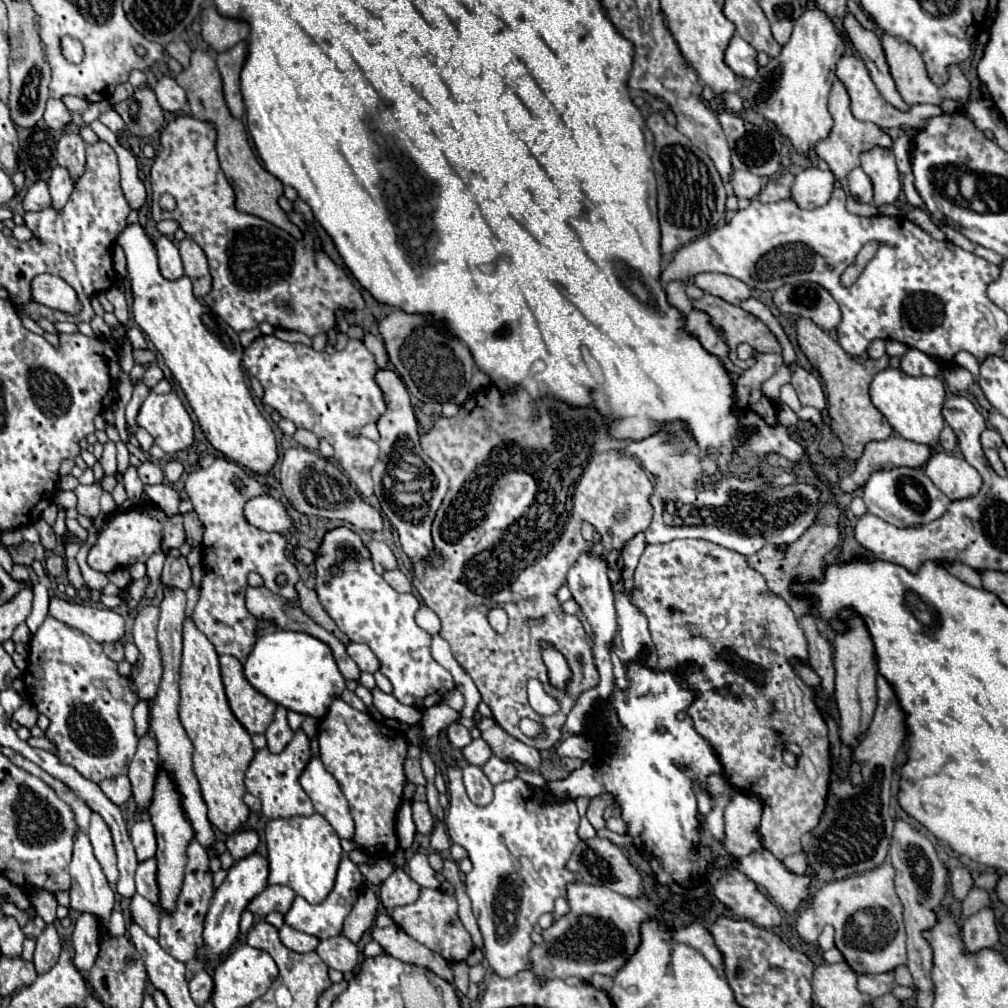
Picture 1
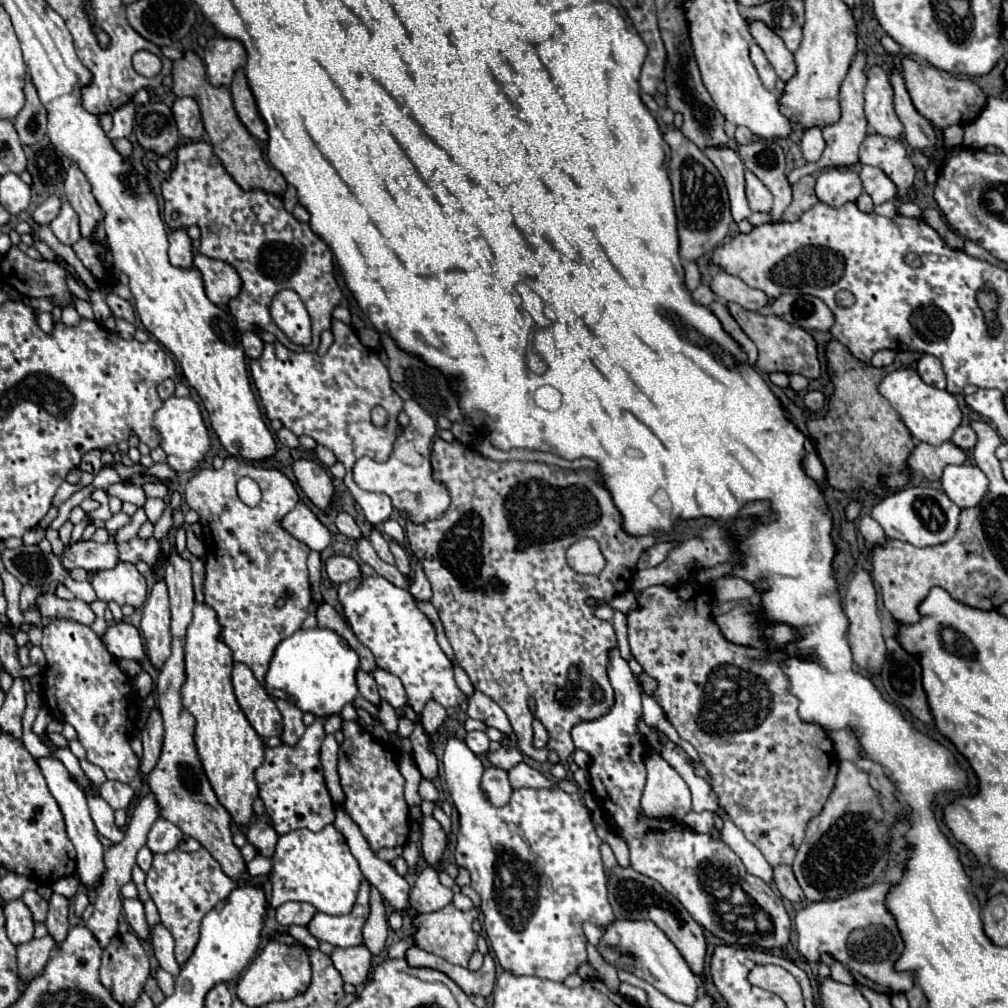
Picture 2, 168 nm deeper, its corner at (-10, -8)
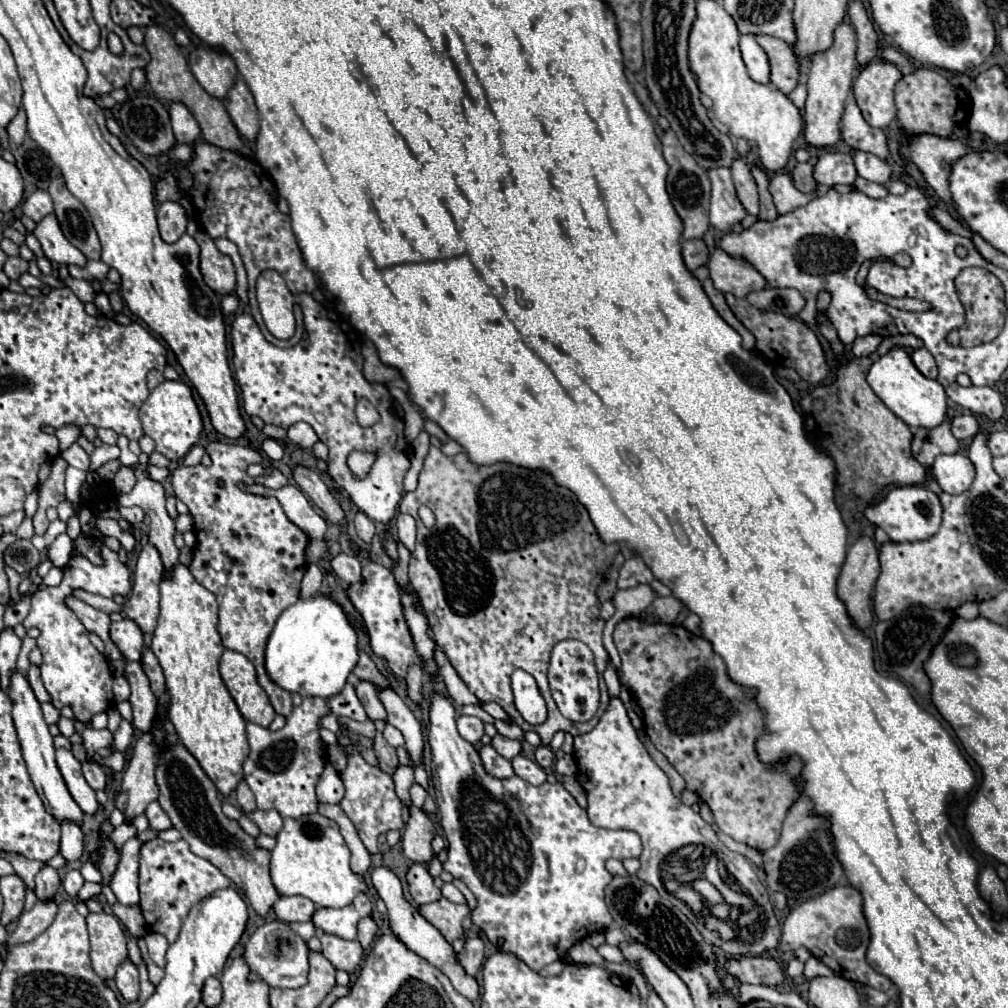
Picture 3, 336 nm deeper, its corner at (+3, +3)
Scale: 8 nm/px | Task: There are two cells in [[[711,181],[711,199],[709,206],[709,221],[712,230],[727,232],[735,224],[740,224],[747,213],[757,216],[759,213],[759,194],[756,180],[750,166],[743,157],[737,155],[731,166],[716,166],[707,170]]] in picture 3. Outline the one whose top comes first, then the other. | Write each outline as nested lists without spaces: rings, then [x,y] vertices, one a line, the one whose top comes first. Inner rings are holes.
[[[737,155],[732,160],[731,172],[738,199],[747,213],[757,216],[759,213],[759,194],[750,166],[745,163],[743,157]]]
[[[716,166],[707,170],[711,181],[711,199],[709,206],[709,221],[712,230],[727,232],[735,224],[740,224],[747,211],[737,197],[732,179],[731,166]]]

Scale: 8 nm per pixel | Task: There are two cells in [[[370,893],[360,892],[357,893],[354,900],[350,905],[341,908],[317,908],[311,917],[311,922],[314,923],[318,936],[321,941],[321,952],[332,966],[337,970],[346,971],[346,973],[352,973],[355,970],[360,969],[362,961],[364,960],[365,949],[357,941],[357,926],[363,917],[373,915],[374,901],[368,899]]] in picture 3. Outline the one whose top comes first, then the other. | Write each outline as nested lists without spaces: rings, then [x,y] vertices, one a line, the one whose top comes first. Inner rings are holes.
[[[357,893],[350,905],[341,908],[317,908],[311,917],[318,932],[357,940],[357,926],[363,917],[373,915],[374,901],[368,899],[370,893]]]
[[[324,932],[318,933],[321,941],[321,952],[337,970],[352,973],[360,969],[364,960],[365,949],[357,940],[341,939]]]

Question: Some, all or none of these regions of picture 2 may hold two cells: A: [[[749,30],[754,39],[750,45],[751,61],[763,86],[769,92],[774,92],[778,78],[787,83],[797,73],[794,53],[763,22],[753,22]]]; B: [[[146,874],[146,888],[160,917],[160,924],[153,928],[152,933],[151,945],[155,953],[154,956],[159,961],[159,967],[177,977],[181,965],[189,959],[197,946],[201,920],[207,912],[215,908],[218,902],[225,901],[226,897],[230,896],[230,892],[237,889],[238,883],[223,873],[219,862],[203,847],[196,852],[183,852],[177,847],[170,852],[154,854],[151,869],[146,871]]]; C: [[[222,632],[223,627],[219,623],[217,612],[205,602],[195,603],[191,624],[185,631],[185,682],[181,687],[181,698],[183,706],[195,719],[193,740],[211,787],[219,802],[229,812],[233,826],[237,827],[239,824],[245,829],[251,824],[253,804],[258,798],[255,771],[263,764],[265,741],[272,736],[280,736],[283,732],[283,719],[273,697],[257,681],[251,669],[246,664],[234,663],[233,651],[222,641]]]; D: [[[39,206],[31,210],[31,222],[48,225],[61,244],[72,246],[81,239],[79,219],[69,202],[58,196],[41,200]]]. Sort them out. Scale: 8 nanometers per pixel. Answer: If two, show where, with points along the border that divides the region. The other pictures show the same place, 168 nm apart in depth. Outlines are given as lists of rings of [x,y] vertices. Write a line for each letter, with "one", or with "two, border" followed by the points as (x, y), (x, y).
A: two, border (753, 42), (763, 52), (778, 77)
B: two, border (160, 923), (173, 938), (173, 955), (180, 965)
C: two, border (234, 663), (231, 670), (231, 684), (236, 702), (250, 725), (264, 741)
D: two, border (62, 198), (58, 213), (47, 224)

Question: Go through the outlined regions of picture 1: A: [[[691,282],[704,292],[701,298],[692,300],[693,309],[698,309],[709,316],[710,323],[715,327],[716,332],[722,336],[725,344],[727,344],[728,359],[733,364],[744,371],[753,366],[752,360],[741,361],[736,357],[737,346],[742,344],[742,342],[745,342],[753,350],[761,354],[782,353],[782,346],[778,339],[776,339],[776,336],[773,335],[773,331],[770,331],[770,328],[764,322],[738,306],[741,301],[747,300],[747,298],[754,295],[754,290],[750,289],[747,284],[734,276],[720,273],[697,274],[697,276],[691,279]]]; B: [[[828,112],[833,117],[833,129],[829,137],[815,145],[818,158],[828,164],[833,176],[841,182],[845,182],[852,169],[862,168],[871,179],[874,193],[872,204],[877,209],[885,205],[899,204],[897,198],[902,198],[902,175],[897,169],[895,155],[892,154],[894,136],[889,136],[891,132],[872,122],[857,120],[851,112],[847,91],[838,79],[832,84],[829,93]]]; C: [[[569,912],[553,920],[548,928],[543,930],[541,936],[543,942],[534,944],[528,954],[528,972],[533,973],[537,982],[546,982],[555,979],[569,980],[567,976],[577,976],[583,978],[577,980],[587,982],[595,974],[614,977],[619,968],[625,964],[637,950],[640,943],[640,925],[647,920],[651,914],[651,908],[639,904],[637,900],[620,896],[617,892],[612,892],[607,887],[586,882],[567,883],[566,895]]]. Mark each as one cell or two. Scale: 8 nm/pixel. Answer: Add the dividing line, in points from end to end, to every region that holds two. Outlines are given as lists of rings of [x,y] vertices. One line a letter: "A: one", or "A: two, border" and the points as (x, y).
A: two, border (704, 294), (717, 295), (729, 303), (737, 305)
B: two, border (891, 149), (880, 146), (873, 147), (859, 158), (860, 166)
C: one

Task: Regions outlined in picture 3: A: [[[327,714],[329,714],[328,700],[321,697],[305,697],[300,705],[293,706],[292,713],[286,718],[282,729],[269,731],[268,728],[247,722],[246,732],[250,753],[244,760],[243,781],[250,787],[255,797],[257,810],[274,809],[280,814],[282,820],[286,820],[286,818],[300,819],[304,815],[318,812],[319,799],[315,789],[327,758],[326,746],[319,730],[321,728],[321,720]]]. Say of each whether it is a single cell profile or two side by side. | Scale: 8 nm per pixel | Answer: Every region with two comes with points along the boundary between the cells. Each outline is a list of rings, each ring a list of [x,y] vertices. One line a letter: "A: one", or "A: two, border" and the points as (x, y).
A: one

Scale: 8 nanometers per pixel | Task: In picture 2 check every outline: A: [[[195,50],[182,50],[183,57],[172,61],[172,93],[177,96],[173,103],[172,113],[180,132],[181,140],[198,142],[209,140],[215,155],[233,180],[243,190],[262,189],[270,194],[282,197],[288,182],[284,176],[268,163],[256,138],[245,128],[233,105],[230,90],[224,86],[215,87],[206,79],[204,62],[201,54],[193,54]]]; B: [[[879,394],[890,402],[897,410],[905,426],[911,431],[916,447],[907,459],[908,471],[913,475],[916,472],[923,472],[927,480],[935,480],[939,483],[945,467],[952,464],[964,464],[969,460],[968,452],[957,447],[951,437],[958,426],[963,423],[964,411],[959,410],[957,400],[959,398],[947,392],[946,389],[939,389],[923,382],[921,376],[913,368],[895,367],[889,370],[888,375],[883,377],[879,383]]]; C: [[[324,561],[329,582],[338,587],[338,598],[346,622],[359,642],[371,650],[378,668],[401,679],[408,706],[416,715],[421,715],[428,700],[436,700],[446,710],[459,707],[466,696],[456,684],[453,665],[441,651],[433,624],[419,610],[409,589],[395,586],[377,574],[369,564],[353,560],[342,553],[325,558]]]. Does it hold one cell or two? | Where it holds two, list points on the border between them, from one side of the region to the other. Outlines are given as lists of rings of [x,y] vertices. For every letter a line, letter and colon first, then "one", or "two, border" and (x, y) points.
A: two, border (176, 98), (188, 96), (196, 102), (201, 115), (203, 132), (206, 137)
B: two, border (950, 441), (944, 441), (937, 445), (920, 440), (917, 442)
C: two, border (361, 563), (359, 565), (360, 576), (357, 579), (345, 581), (337, 586)

